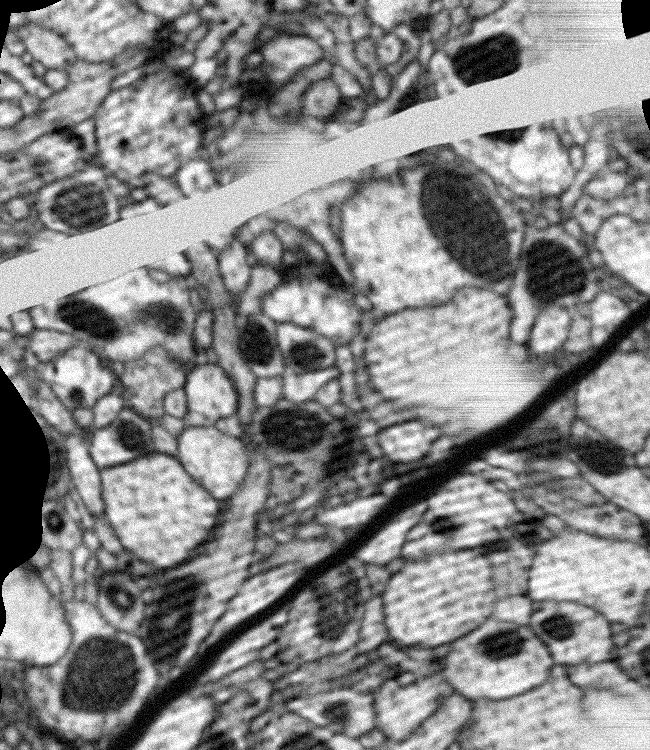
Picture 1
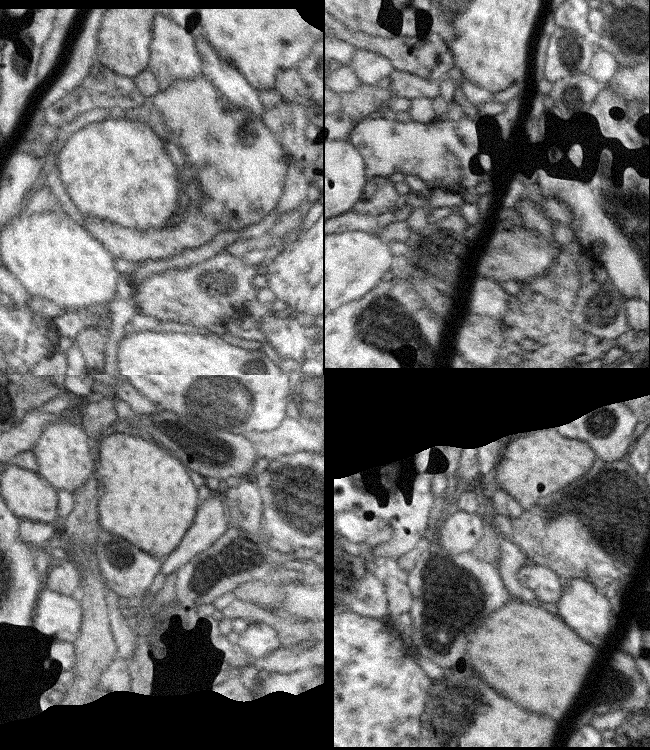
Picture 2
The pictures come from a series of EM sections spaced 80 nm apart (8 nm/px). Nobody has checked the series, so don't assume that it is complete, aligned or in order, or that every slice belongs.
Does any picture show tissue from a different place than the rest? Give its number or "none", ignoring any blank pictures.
none

